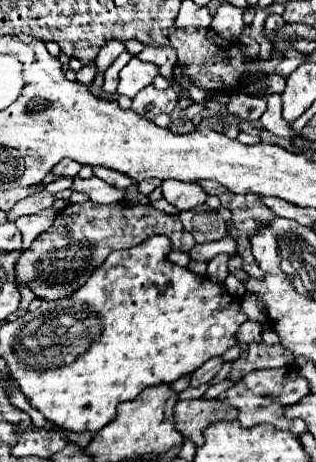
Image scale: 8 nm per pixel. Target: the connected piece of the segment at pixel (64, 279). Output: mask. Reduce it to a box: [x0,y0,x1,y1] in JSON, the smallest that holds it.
[16,200,196,300]

